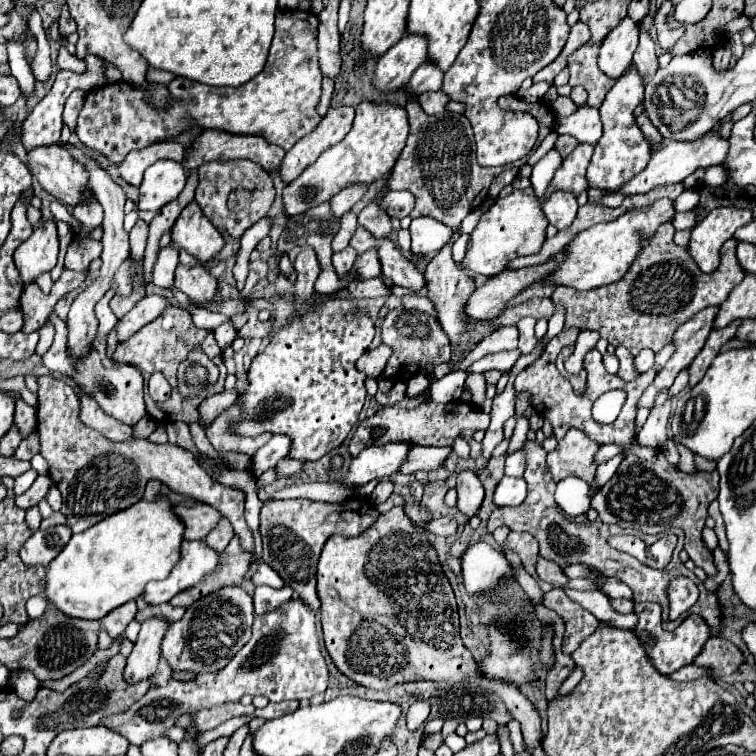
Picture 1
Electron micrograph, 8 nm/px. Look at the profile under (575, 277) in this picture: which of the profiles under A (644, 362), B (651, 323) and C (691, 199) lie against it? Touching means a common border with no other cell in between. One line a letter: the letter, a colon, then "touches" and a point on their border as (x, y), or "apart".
A: apart
B: touches (627, 269)
C: touches (674, 206)

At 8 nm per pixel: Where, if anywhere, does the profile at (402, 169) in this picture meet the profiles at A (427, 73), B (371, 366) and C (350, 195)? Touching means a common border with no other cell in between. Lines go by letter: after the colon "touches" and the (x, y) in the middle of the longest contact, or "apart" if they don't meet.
A: touches (411, 92)
B: apart
C: apart

